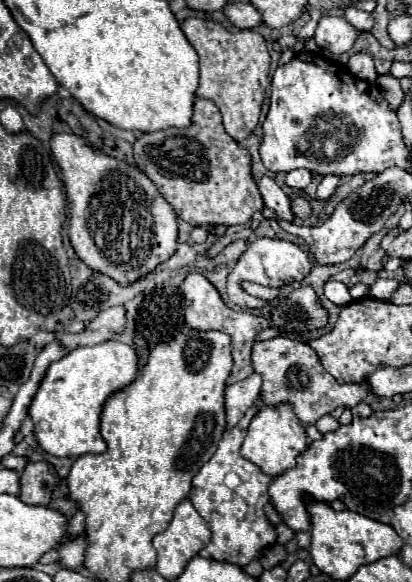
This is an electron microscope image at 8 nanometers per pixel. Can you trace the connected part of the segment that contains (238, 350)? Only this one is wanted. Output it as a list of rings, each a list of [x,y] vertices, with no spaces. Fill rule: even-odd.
[[[192,272],[186,276],[184,284],[180,286],[182,290],[182,296],[186,300],[186,314],[184,314],[184,320],[186,320],[186,326],[192,328],[192,330],[220,330],[220,332],[226,332],[230,338],[232,338],[232,358],[234,358],[234,368],[226,380],[226,386],[234,384],[234,382],[240,382],[244,378],[248,378],[254,370],[252,370],[252,362],[250,362],[250,350],[252,350],[252,344],[254,344],[254,336],[268,328],[270,322],[262,316],[254,316],[250,312],[236,312],[236,310],[230,310],[218,290],[200,274],[200,272]]]

